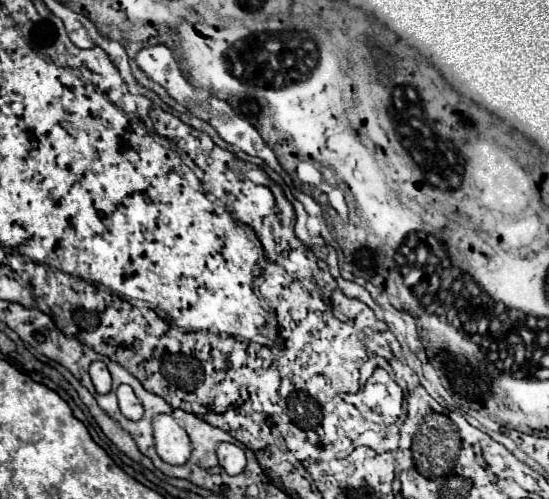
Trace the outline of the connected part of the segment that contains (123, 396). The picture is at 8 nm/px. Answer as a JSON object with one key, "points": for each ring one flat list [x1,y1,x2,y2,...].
{"points":[[120,385,120,387,116,389,116,395,118,395,120,411,122,411,128,419,132,419,132,421,142,419,144,407,142,407,142,403,138,401,138,397,134,395,134,389,132,389,130,385]]}

